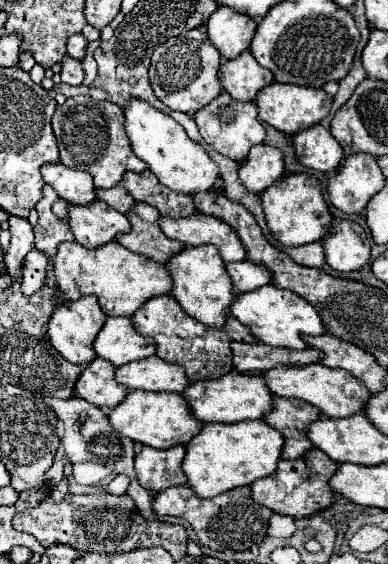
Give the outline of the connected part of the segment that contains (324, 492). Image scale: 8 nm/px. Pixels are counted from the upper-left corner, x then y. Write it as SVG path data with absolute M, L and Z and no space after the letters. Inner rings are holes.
M317 447L309 449L305 453L305 459L311 461L311 471L309 475L291 491L291 493L285 493L283 489L283 483L277 479L277 473L269 475L269 477L263 477L259 481L255 481L251 485L251 499L255 499L255 503L263 505L263 507L269 507L273 509L275 513L283 513L283 515L289 515L289 517L301 517L301 515L313 515L315 511L321 511L321 509L327 509L331 503L333 503L333 491L329 487L329 479L333 477L333 473L337 471L337 465Z

